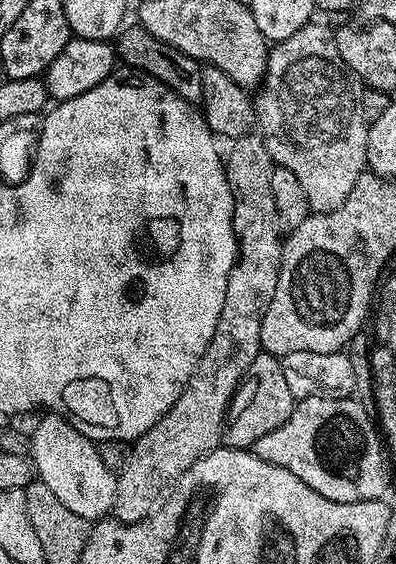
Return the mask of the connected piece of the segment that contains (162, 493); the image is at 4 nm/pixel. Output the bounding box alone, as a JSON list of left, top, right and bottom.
[113,65,283,522]

